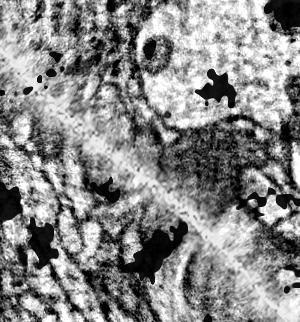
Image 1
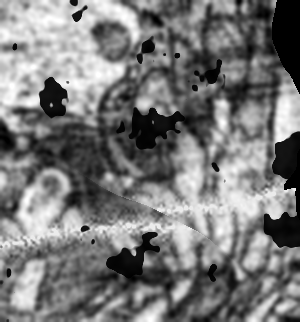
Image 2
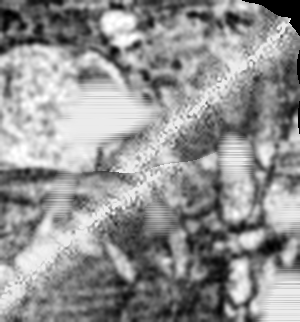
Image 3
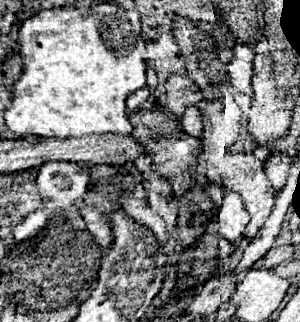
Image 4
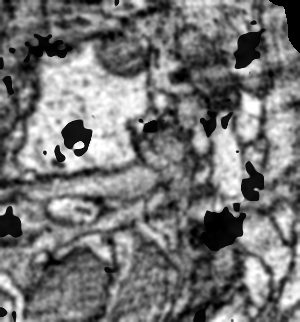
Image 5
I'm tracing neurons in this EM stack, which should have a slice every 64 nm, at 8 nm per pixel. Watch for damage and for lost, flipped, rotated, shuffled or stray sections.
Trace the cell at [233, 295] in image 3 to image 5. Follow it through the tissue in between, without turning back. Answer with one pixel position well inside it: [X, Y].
[255, 281]

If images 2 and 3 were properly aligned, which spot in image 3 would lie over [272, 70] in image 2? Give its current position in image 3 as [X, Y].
[280, 124]

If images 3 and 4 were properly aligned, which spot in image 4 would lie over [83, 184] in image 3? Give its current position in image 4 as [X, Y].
[74, 147]

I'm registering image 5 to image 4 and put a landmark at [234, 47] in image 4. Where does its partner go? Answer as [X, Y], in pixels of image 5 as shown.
[245, 105]

